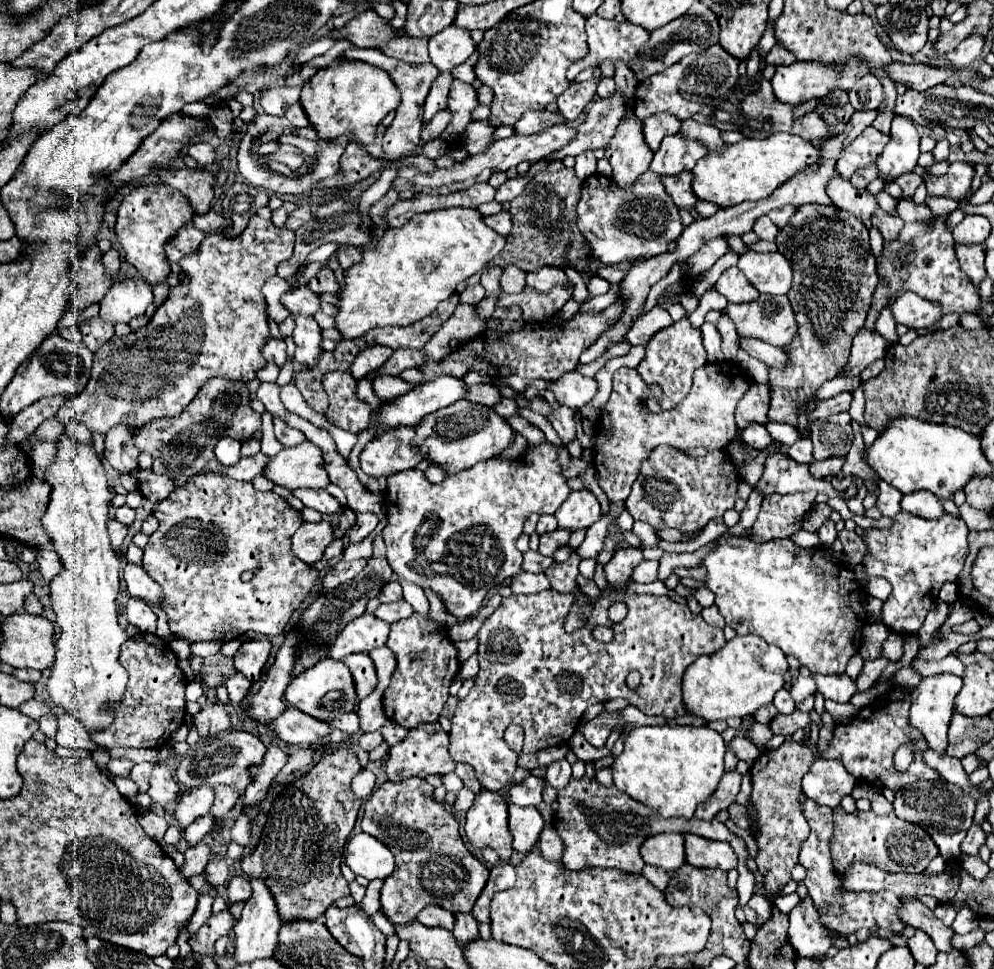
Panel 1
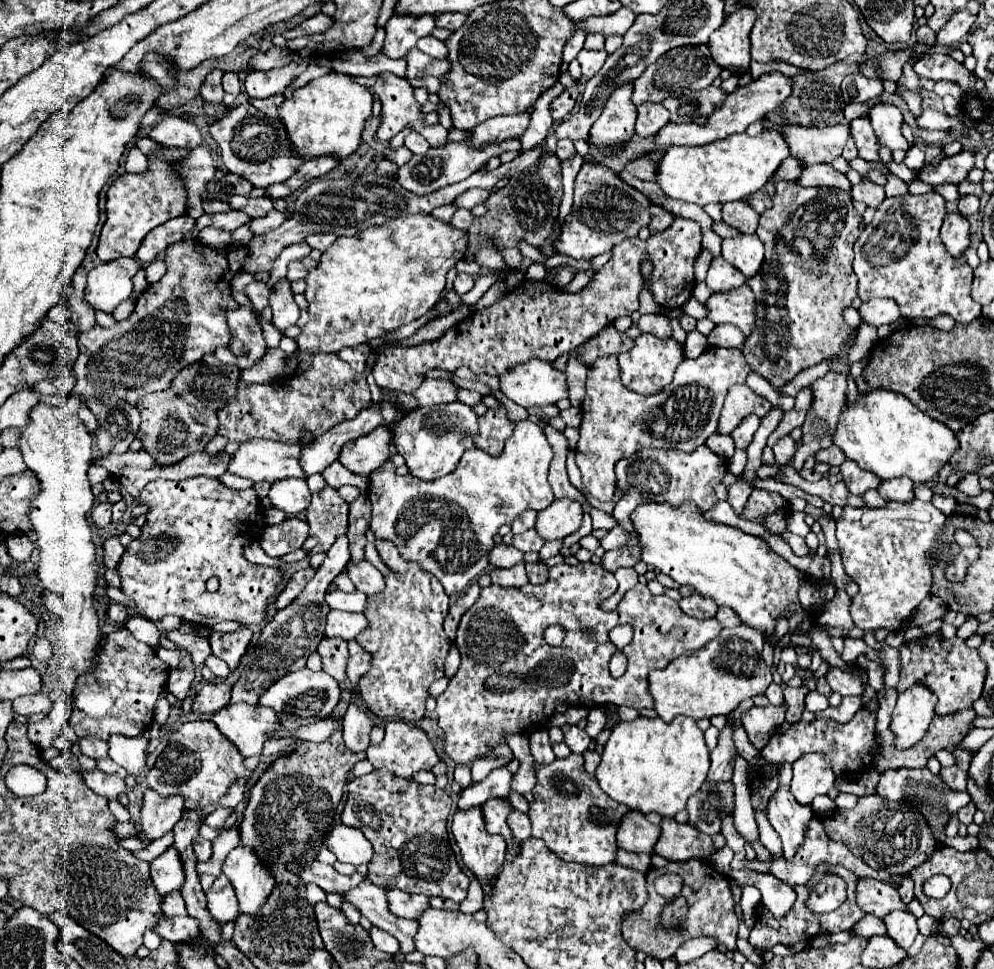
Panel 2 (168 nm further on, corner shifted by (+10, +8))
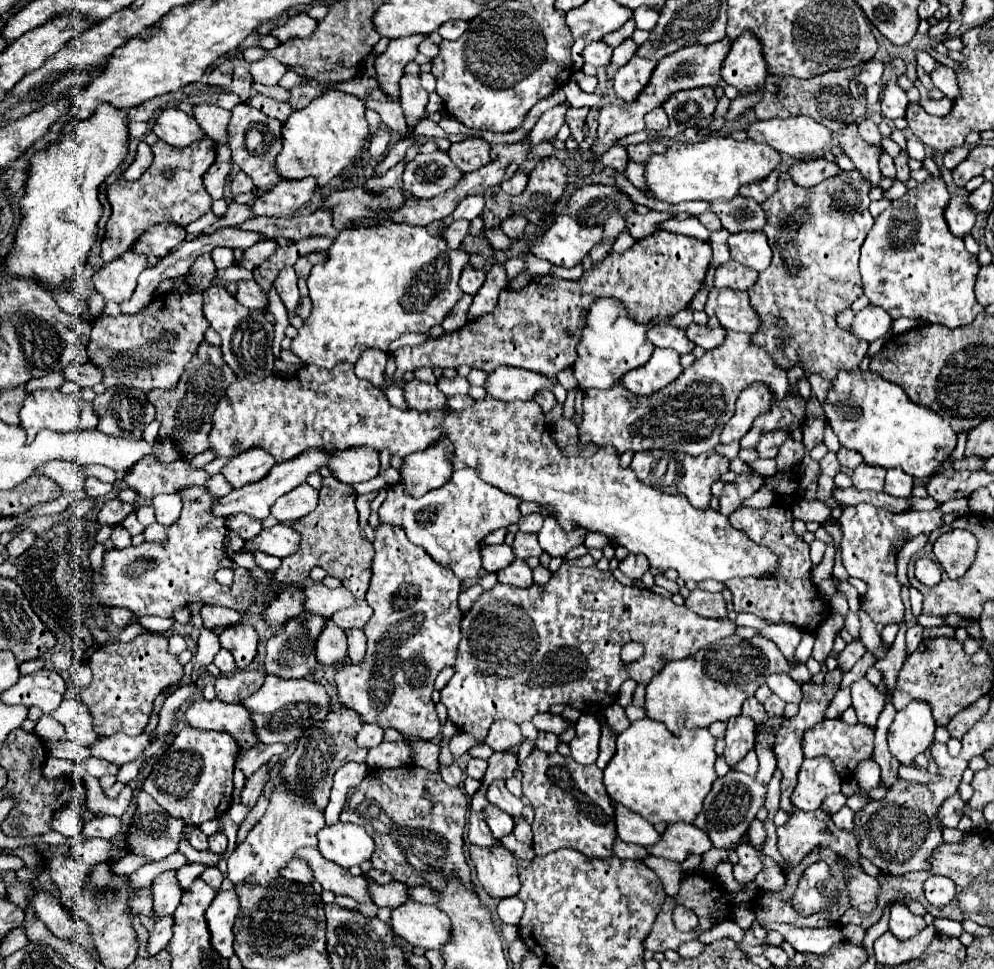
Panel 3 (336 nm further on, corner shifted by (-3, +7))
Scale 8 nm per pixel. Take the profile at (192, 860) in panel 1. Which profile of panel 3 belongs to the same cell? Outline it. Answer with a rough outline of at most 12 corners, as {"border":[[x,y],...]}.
{"border":[[176,870],[158,874],[152,882],[154,910],[172,914],[182,898]]}

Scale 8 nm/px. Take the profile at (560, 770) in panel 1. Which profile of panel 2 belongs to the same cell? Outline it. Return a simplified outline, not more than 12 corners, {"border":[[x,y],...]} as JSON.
{"border":[[547,729],[529,735],[537,763],[555,759]]}

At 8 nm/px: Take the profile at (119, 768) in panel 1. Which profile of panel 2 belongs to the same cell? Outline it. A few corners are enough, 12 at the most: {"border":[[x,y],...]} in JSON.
{"border":[[79,737],[79,749],[91,759],[107,757],[107,743],[99,737]]}

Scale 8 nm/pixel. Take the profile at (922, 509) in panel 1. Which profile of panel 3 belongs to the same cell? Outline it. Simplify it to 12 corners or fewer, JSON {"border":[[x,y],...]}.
{"border":[[900,468],[886,474],[884,492],[896,498],[908,498],[914,478]]}

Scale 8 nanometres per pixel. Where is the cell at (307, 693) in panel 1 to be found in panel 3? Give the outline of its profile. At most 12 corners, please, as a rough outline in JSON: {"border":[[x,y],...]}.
{"border":[[266,676],[242,704],[264,744],[290,744],[332,700],[310,678]]}

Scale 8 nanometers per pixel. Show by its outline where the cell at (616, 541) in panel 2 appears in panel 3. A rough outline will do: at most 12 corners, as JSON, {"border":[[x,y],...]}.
{"border":[[590,532],[584,542],[588,548],[602,550],[610,538],[600,532]]}

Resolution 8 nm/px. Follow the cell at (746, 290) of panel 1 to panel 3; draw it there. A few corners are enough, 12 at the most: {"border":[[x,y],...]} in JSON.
{"border":[[730,260],[716,270],[714,286],[748,290],[756,270]]}

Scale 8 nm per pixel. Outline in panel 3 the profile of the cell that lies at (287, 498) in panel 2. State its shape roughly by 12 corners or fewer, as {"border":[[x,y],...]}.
{"border":[[304,482],[280,496],[270,514],[292,524],[310,514],[318,490]]}

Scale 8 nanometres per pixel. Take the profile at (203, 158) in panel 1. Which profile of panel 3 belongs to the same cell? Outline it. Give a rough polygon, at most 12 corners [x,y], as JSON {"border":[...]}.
{"border":[[164,110],[152,130],[174,148],[206,136],[190,114]]}

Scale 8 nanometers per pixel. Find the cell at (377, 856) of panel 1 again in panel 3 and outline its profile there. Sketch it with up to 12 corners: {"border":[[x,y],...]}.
{"border":[[356,824],[324,826],[322,856],[342,868],[370,860],[374,840]]}

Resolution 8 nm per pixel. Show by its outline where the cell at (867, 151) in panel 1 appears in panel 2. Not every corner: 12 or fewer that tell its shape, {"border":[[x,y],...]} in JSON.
{"border":[[783,125],[789,153],[803,165],[831,163],[849,125]]}

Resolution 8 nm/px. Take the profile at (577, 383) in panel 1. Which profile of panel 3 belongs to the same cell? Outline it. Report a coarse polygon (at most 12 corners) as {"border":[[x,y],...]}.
{"border":[[496,368],[486,390],[498,400],[534,400],[554,378]]}

